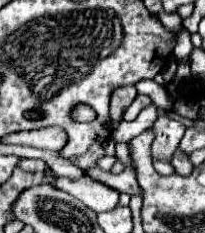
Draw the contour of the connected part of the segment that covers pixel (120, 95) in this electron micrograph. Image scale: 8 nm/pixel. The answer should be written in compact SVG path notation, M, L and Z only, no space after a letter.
M122 86L122 88L116 88L112 92L112 98L110 98L110 118L113 122L120 122L126 108L130 106L130 102L136 98L136 86Z

